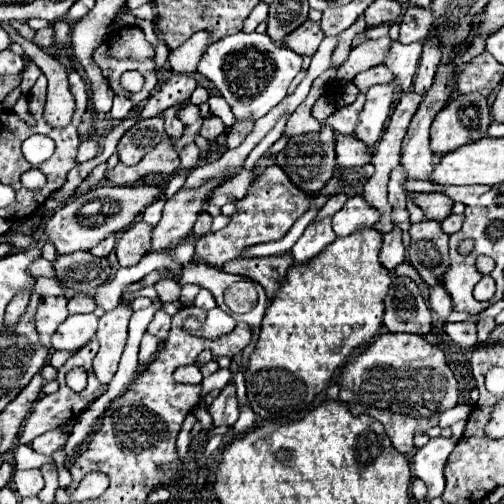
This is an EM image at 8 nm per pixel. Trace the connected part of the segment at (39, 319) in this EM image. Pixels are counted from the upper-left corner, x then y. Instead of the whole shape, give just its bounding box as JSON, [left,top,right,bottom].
[36,296,69,348]

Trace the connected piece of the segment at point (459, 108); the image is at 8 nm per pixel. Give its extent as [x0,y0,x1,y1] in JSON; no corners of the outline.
[430,92,490,158]

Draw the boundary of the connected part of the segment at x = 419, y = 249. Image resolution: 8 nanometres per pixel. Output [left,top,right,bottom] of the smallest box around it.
[408,220,448,288]

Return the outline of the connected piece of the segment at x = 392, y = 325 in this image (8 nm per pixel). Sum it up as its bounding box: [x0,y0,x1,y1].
[382,278,432,334]

